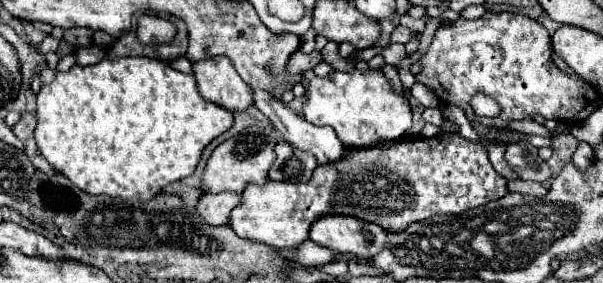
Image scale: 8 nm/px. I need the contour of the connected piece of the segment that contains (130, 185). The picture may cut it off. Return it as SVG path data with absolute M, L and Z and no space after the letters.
M119 57L119 59L103 59L97 65L73 65L67 73L57 73L55 79L47 85L43 85L37 93L37 127L33 131L37 147L41 151L41 155L51 163L51 167L55 171L59 171L61 175L65 175L67 179L71 179L79 189L91 193L91 195L108 195L110 197L119 197L127 199L127 201L145 201L151 199L153 195L159 193L159 189L163 189L165 185L179 181L183 177L193 175L197 161L201 159L203 149L223 131L231 129L233 125L233 113L229 113L227 109L205 101L199 91L197 91L197 83L193 75L185 75L175 71L167 61L161 59L149 59L149 57Z

